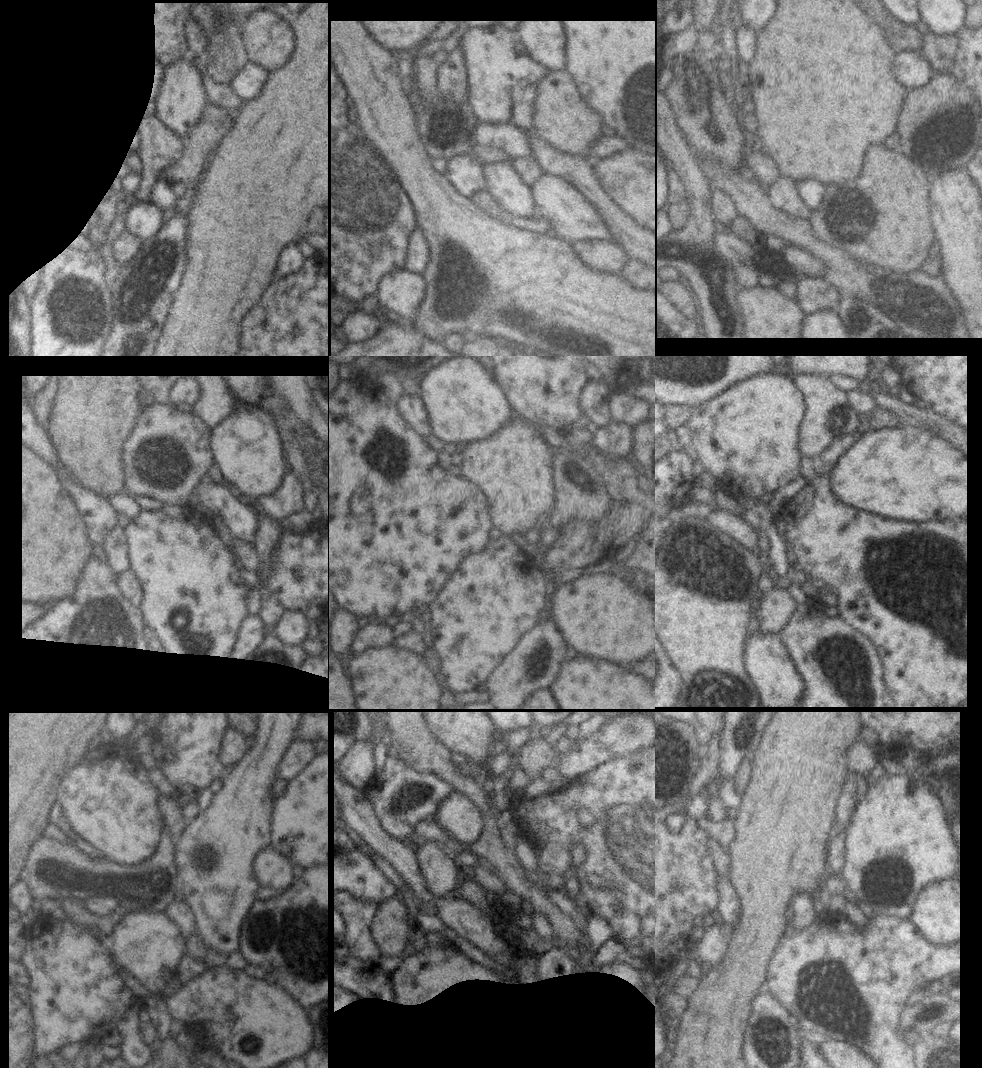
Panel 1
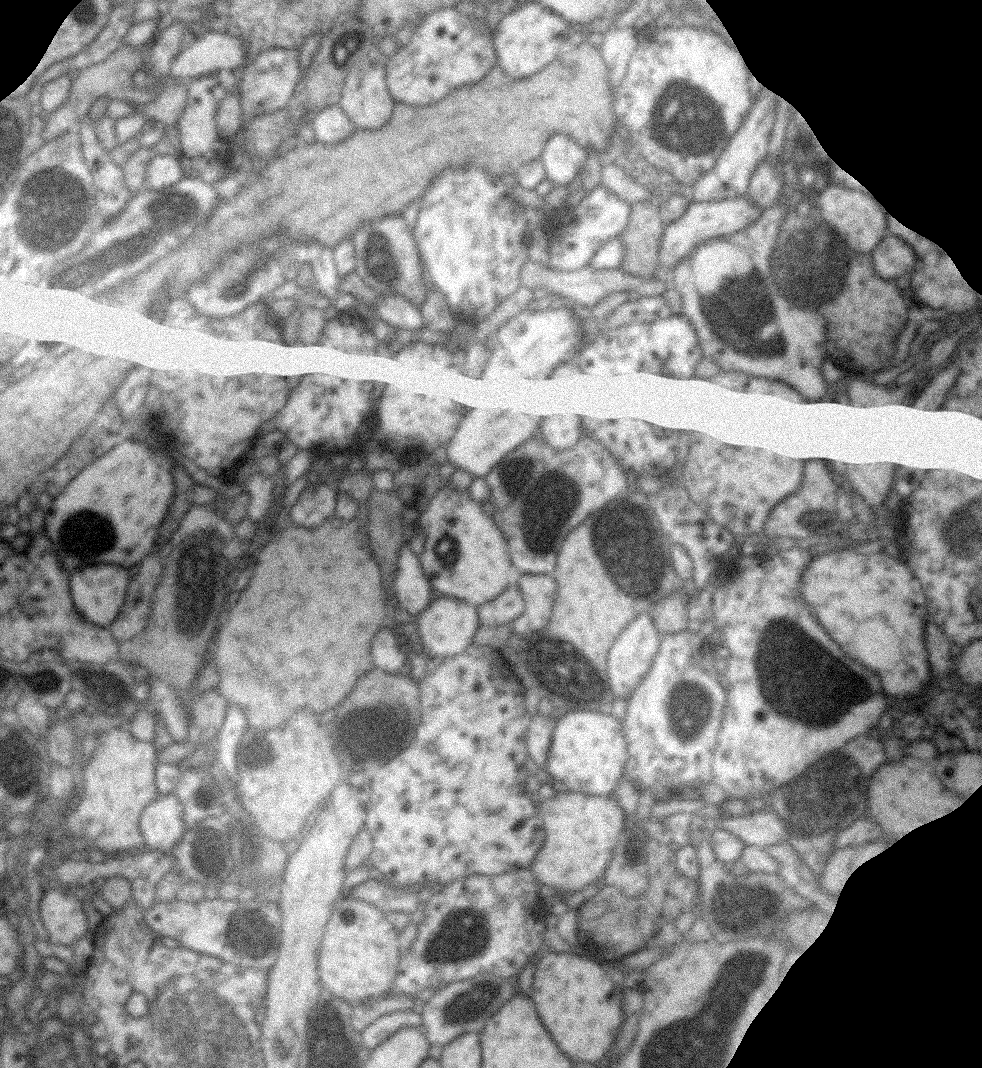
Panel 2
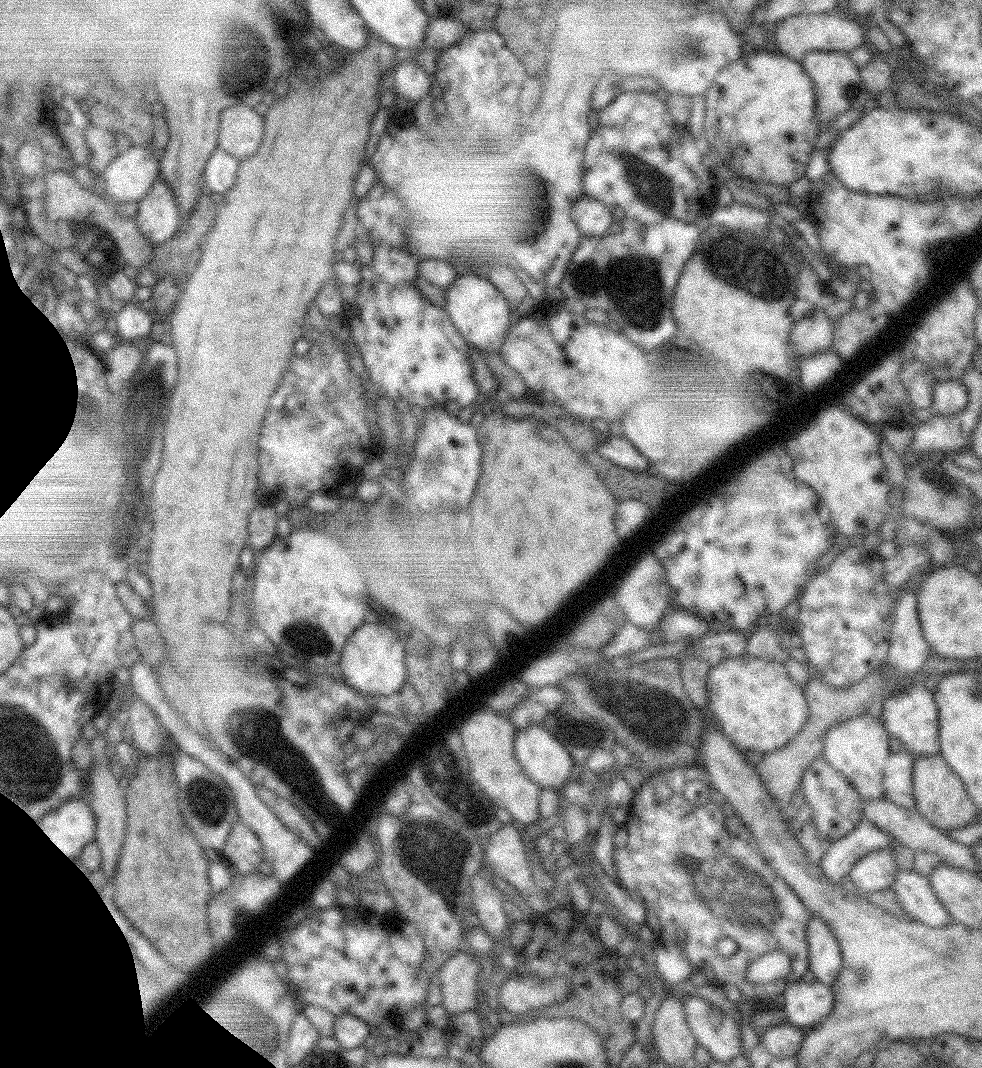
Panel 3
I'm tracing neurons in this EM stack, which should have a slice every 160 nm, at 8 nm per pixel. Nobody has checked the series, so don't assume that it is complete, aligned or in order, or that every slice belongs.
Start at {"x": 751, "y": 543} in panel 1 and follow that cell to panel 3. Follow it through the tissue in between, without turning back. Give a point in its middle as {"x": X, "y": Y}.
{"x": 754, "y": 220}

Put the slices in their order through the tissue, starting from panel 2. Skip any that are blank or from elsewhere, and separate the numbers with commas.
2, 1, 3

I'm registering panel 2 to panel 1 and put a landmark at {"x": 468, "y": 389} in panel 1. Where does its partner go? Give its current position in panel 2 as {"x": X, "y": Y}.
{"x": 588, "y": 743}

